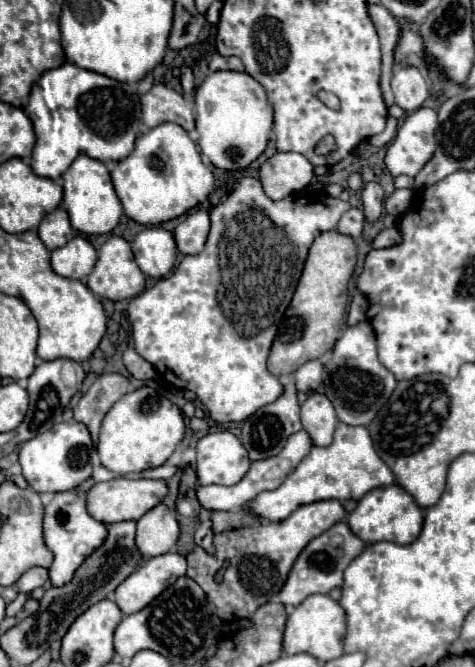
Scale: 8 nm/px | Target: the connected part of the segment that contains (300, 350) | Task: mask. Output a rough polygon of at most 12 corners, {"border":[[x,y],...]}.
{"border":[[322,232],[270,348],[294,374],[332,350],[356,266],[350,236]]}

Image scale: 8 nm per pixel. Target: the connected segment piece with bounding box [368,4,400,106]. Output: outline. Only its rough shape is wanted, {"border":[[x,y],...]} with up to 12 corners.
{"border":[[380,4],[368,14],[382,48],[380,86],[388,106],[394,104],[390,78],[400,22]]}

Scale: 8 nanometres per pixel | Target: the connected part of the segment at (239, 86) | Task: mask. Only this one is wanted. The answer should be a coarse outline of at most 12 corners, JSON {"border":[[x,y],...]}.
{"border":[[246,72],[195,91],[200,150],[244,170],[270,140],[274,112]]}

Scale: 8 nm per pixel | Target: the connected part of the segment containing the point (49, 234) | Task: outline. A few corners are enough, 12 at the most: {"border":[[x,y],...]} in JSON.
{"border":[[56,208],[40,222],[48,250],[62,248],[76,232],[68,214]]}

